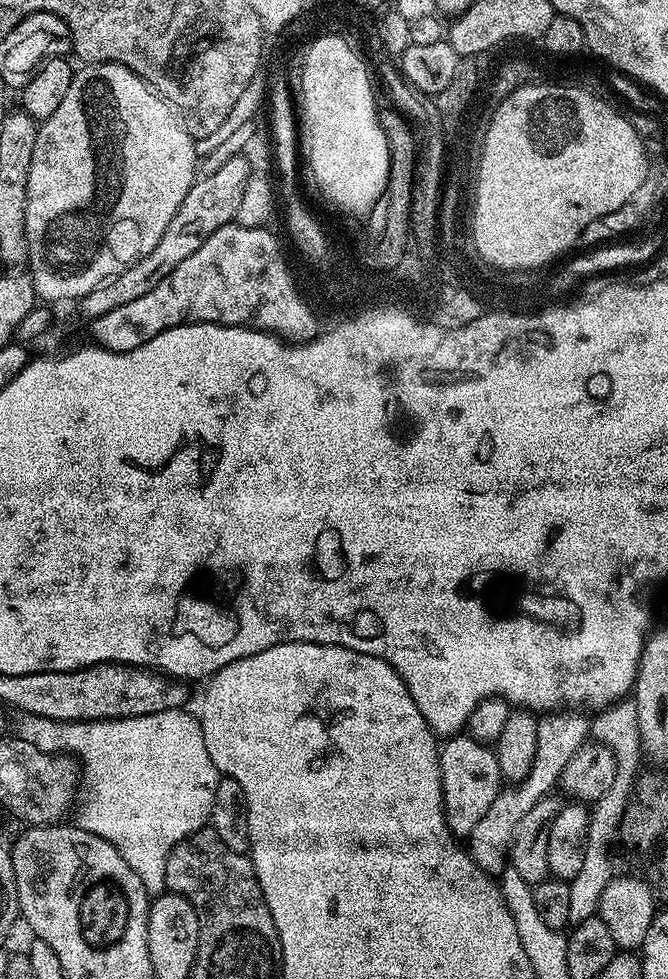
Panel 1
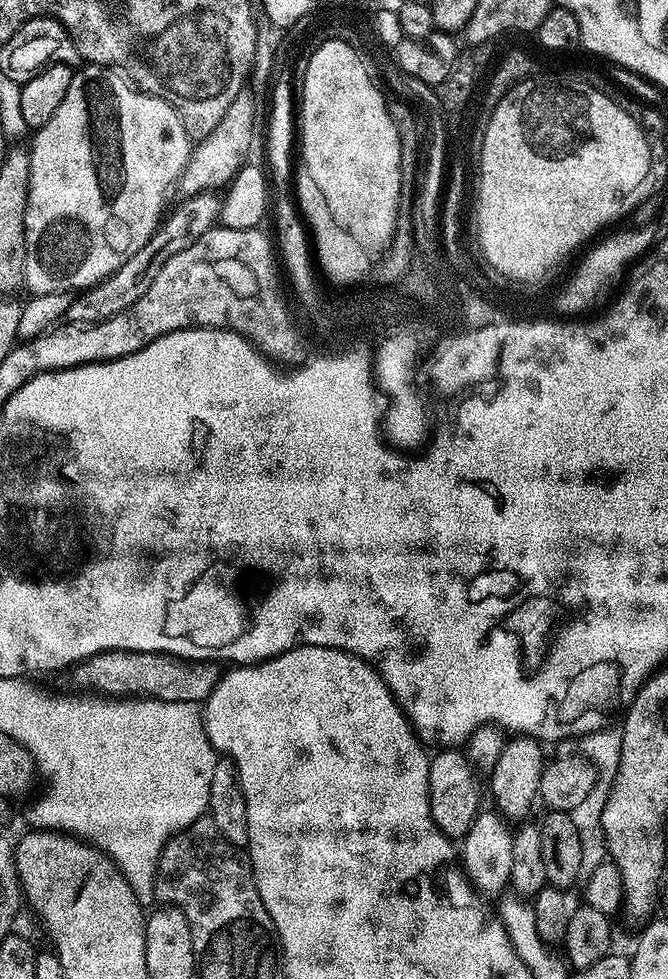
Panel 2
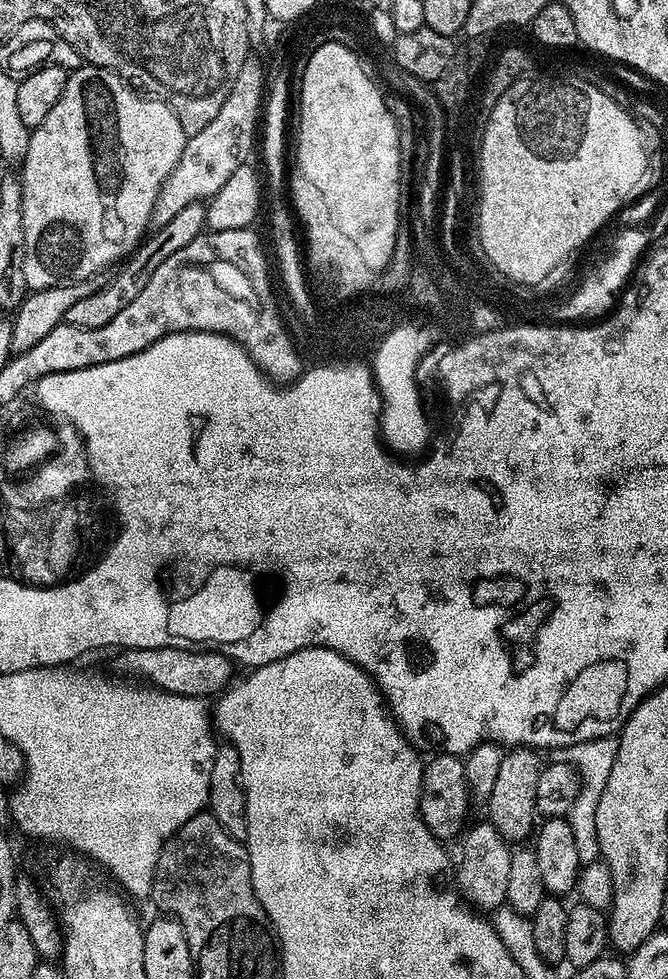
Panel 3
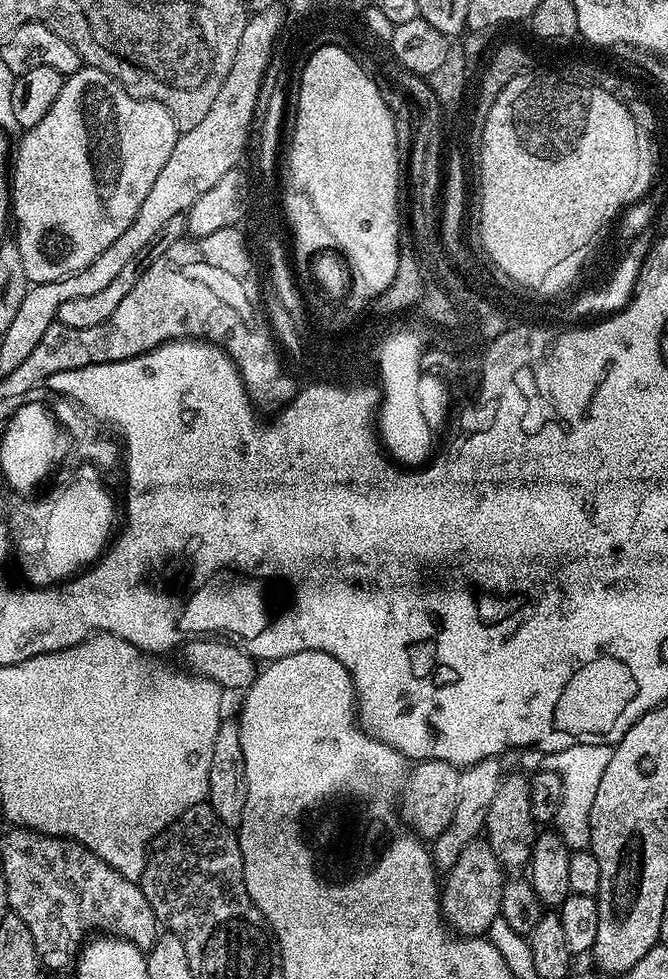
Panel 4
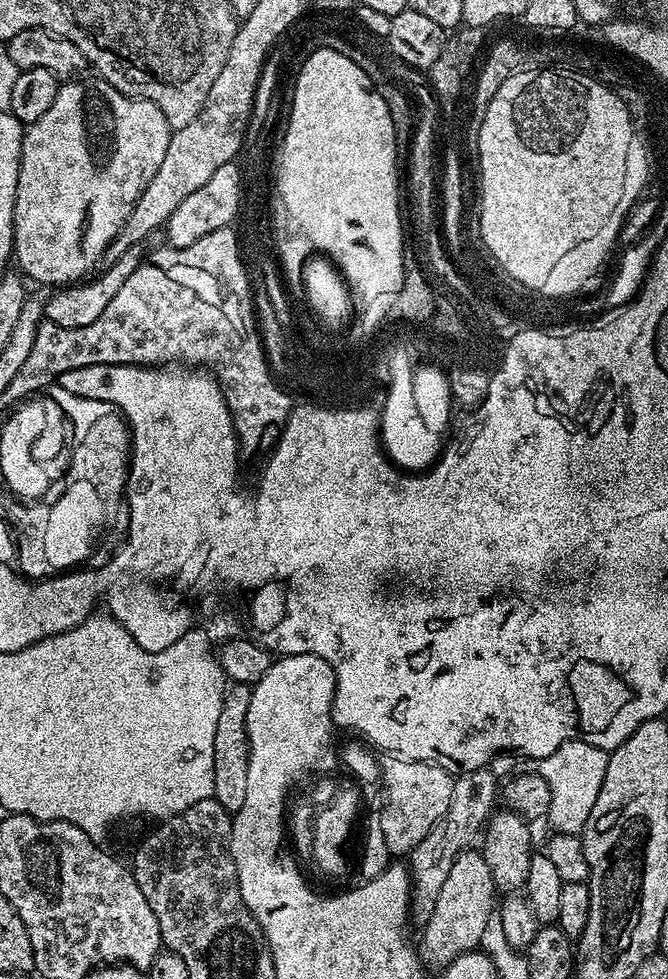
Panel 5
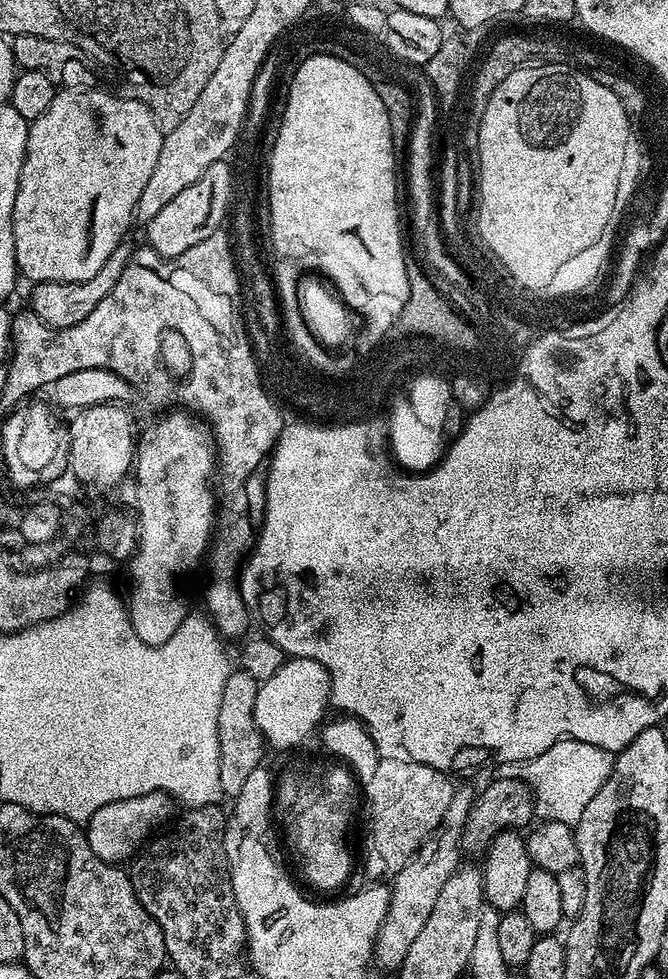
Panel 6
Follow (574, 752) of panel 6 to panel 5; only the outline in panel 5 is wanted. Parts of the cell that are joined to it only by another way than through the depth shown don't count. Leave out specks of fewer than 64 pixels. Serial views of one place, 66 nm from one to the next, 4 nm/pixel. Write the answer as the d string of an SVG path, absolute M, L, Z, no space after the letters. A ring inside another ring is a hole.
M568 740L554 754L539 761L538 775L550 786L550 810L547 823L553 824L556 832L565 832L571 836L580 836L586 822L590 818L590 810L594 810L594 802L598 802L598 794L602 790L602 782L606 778L606 766L609 753L598 746L590 746L581 740Z

